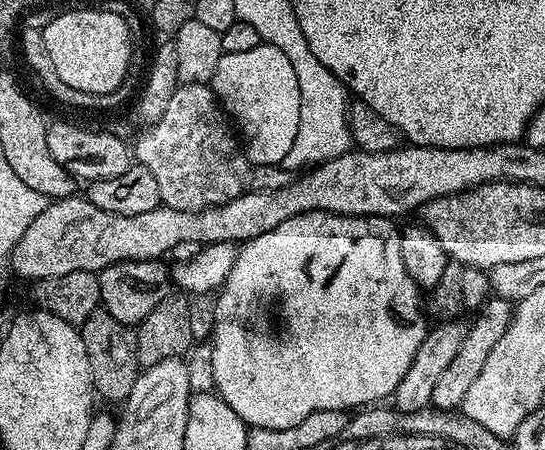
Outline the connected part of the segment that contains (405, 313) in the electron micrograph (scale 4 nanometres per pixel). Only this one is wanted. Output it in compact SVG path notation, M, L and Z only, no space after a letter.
M327 211L304 213L300 217L292 217L284 221L284 225L276 225L276 229L268 229L268 233L260 233L260 237L247 239L238 247L235 263L228 273L225 283L217 292L218 300L214 303L214 340L209 344L212 349L212 377L217 394L222 400L250 427L267 427L268 429L288 429L314 411L336 409L349 412L367 405L386 401L393 396L396 385L404 381L404 373L408 373L408 365L416 357L420 345L428 330L428 315L424 310L424 299L420 296L419 287L408 277L408 269L404 269L404 261L400 258L400 231L393 227L389 218L381 215L333 215Z

